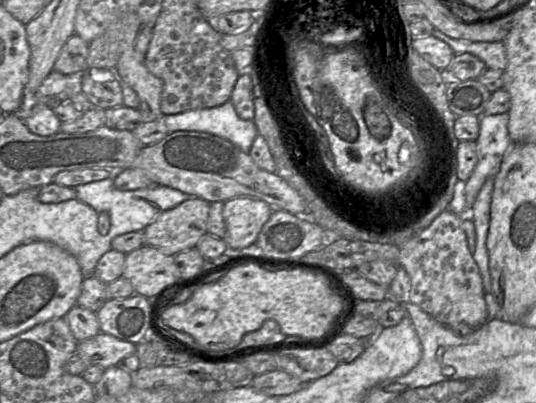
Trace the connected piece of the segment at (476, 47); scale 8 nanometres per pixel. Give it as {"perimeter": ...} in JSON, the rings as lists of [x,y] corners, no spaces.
{"perimeter":[[[433,28],[432,36],[448,44],[455,54],[470,53],[482,60],[489,69],[505,70],[506,48],[502,41],[474,42],[467,39],[453,39]]]}

